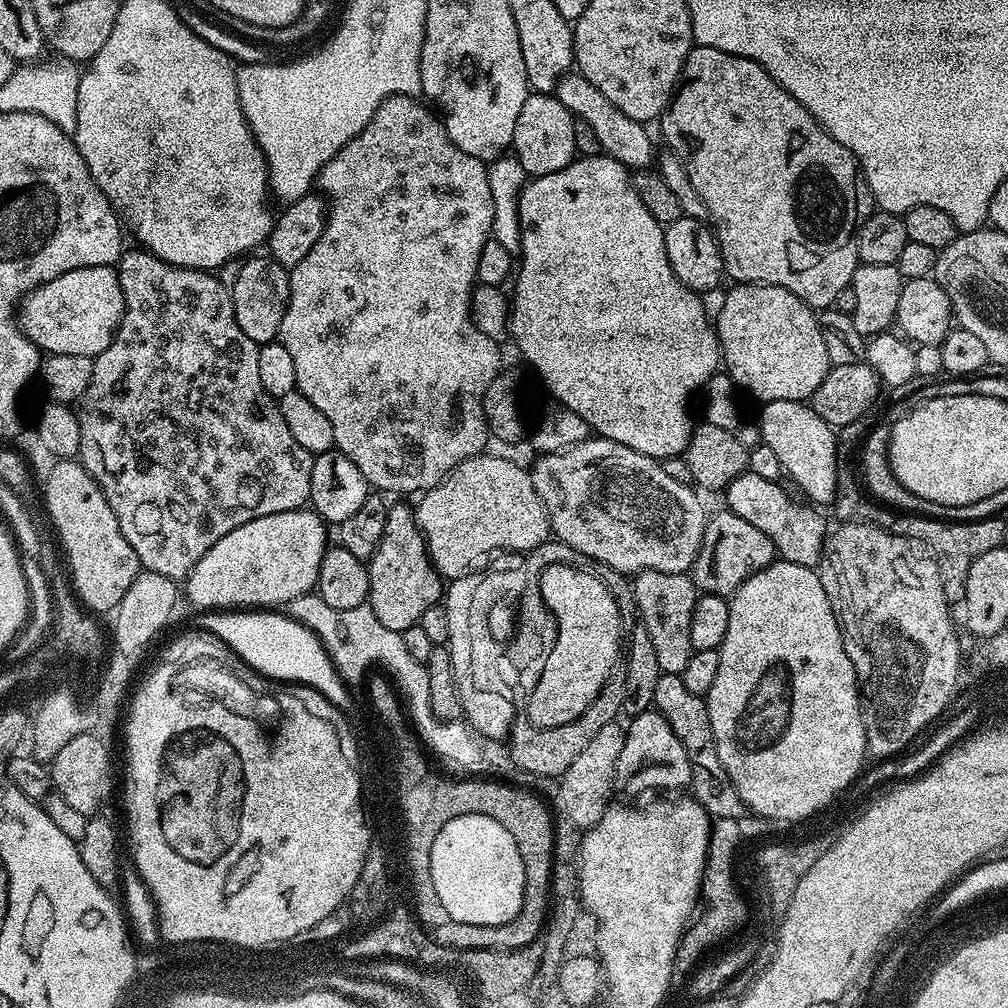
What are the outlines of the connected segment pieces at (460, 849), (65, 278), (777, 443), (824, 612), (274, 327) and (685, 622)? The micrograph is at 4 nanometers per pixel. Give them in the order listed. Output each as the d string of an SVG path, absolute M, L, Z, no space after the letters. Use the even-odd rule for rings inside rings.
M461 818L446 822L442 830L438 830L438 838L434 838L434 846L430 850L430 874L434 890L438 890L443 915L470 926L502 926L510 922L518 910L522 910L522 904L526 901L524 887L530 884L530 873L524 868L519 846L510 830L494 818Z
M107 264L70 270L29 292L18 305L20 328L44 354L82 354L95 358L110 346L123 317L120 274Z
M774 399L765 401L761 405L761 412L760 417L758 417L758 423L760 426L760 429L762 430L762 436L763 436L763 443L766 444L768 447L770 447L770 450L773 450L774 454L778 457L778 462L780 462L785 470L785 473L787 474L788 478L792 478L795 482L795 484L807 495L805 496L811 503L814 503L818 506L824 506L820 504L828 504L831 505L835 501L836 497L836 469L838 467L838 459L836 460L836 446L838 447L838 438L835 434L835 431L833 430L831 425L828 425L824 419L821 418L820 415L817 414L816 411L814 411L811 408L811 405L802 403L799 400L792 400L792 399Z
M779 558L767 564L762 570L753 572L740 584L728 600L730 623L726 626L726 638L719 646L718 675L714 677L714 686L710 686L706 703L710 714L710 730L714 730L714 742L718 758L738 794L745 809L757 812L768 820L804 820L815 812L820 812L848 783L850 785L860 776L865 767L864 756L868 752L868 739L864 727L862 697L856 682L854 666L844 649L844 639L840 633L840 624L836 612L830 606L830 598L820 581L816 568L798 566L798 562L786 562Z
M252 254L243 261L238 282L230 289L234 302L234 314L242 334L257 346L273 343L279 337L282 314L286 314L290 294L290 272L267 254Z
M658 570L637 572L632 580L632 589L636 611L654 644L661 673L669 672L679 676L686 670L686 662L690 662L694 651L690 640L690 618L694 615L698 589L693 584L691 575Z

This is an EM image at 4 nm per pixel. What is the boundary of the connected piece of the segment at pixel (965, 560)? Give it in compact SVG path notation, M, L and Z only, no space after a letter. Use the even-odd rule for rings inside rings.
M901 513L896 515L889 531L910 542L926 544L932 548L933 555L942 556L940 560L943 566L943 592L949 603L960 604L965 598L966 574L969 573L972 563L982 554L986 554L987 550L1001 547L1005 541L1003 538L1006 534L1006 524L1000 519L1001 517L993 516L973 522L957 522L923 514Z

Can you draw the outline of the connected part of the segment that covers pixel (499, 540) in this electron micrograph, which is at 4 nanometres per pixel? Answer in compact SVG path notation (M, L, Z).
M488 455L471 456L414 504L428 556L448 582L479 573L491 552L527 554L550 536L548 511L534 490L531 471L504 456Z

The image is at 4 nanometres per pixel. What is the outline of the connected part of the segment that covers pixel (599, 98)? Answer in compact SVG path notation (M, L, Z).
M579 74L563 76L556 83L554 95L558 98L558 102L562 102L562 106L566 106L566 110L572 112L575 119L586 122L594 130L598 142L601 143L603 155L622 162L629 170L644 170L651 165L648 164L651 160L653 163L652 136L644 129L647 127L639 120L626 118L626 114L622 114L622 110L618 110L618 106L614 106L614 102L610 102L606 94L602 94L602 90L590 86L590 82L586 82L584 76Z

